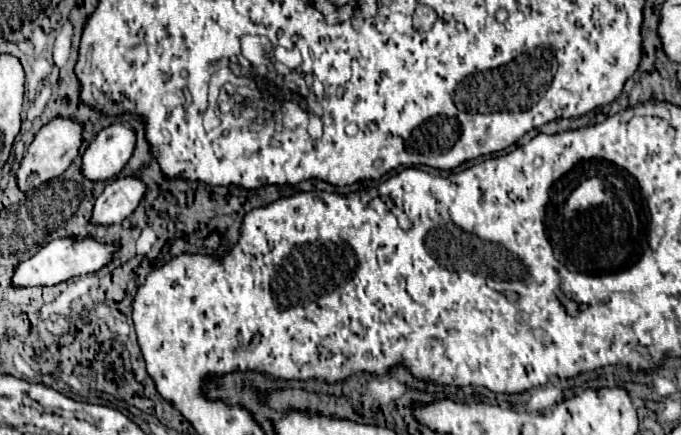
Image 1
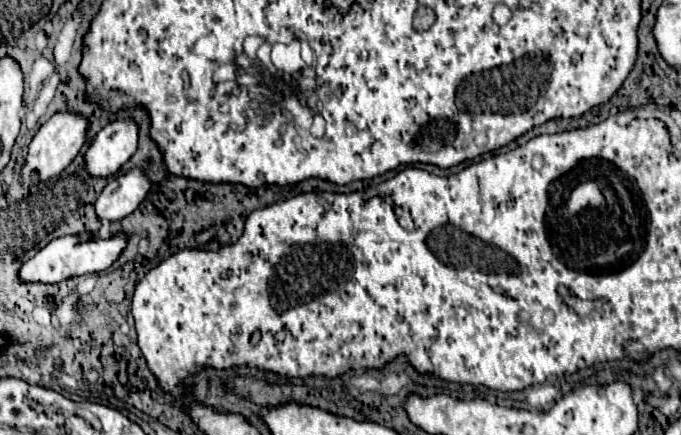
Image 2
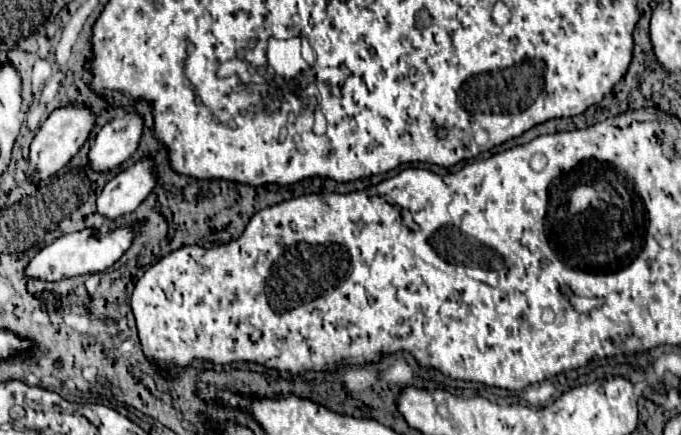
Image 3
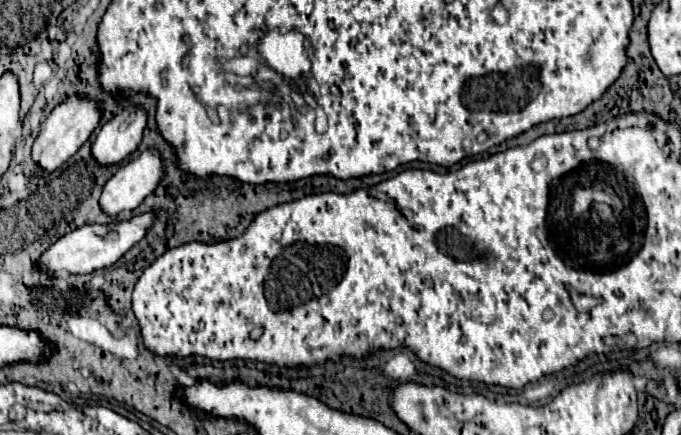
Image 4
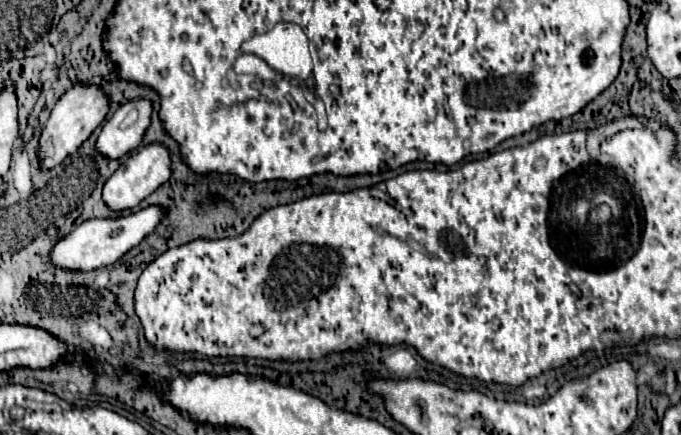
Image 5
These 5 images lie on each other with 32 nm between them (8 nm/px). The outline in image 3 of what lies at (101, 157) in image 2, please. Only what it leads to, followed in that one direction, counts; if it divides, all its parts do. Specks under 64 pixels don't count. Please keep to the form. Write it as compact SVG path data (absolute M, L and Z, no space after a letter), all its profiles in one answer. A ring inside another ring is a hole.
M126 114L108 122L90 146L88 162L94 172L110 172L126 162L138 148L142 134L142 118Z

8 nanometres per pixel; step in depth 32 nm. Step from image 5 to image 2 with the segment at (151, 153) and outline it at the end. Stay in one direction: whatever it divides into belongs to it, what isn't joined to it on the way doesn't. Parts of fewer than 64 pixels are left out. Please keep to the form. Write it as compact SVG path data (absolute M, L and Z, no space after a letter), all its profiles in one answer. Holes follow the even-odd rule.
M132 168L130 172L116 176L106 184L106 188L96 200L98 220L120 222L138 208L138 204L146 198L148 190L150 184L146 184L146 176L142 176L142 168Z

